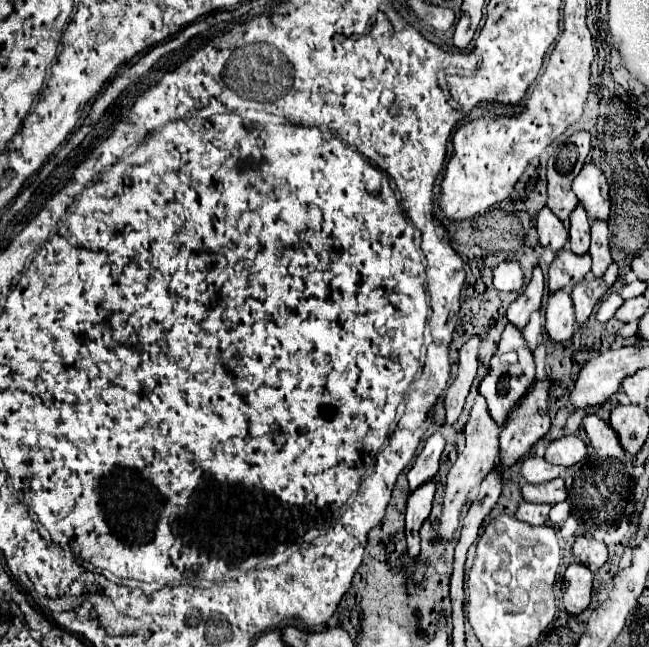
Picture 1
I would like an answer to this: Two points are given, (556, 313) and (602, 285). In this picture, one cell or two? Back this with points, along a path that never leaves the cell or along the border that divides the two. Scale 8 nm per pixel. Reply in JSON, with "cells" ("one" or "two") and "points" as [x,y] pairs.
{"cells":"two","points":[[571,291],[570,294],[571,299],[573,300],[575,321],[577,327]]}

